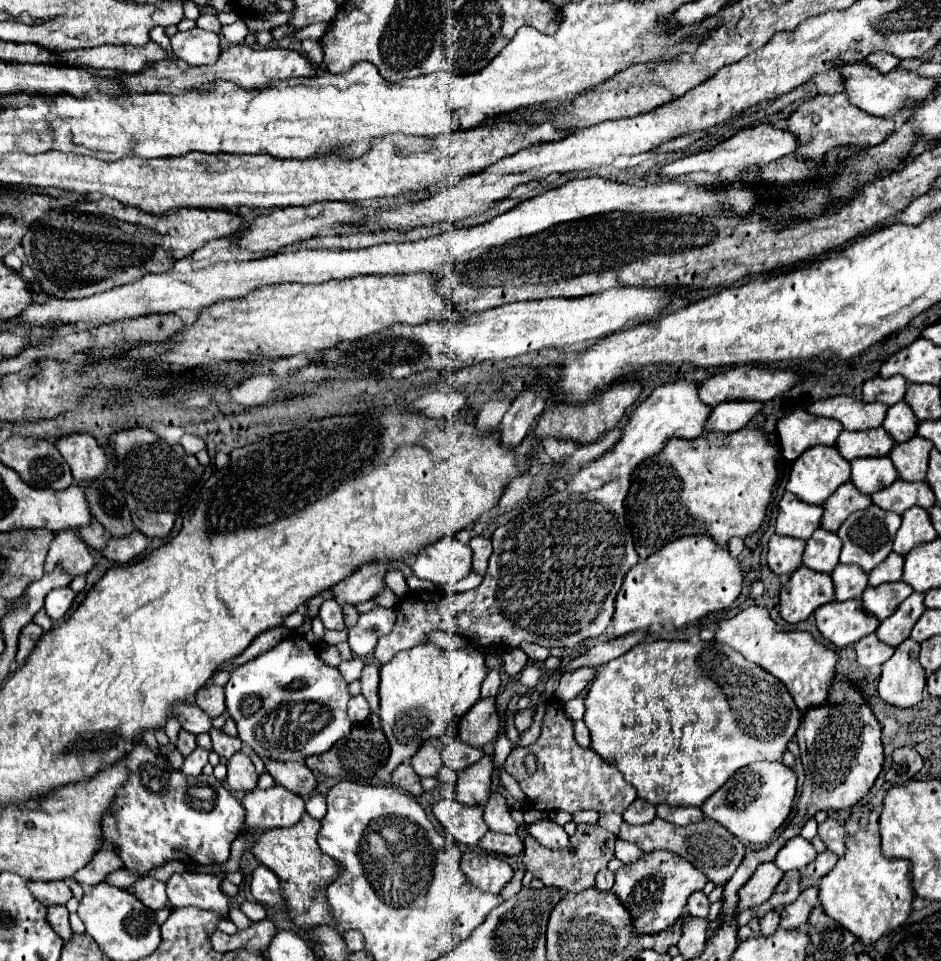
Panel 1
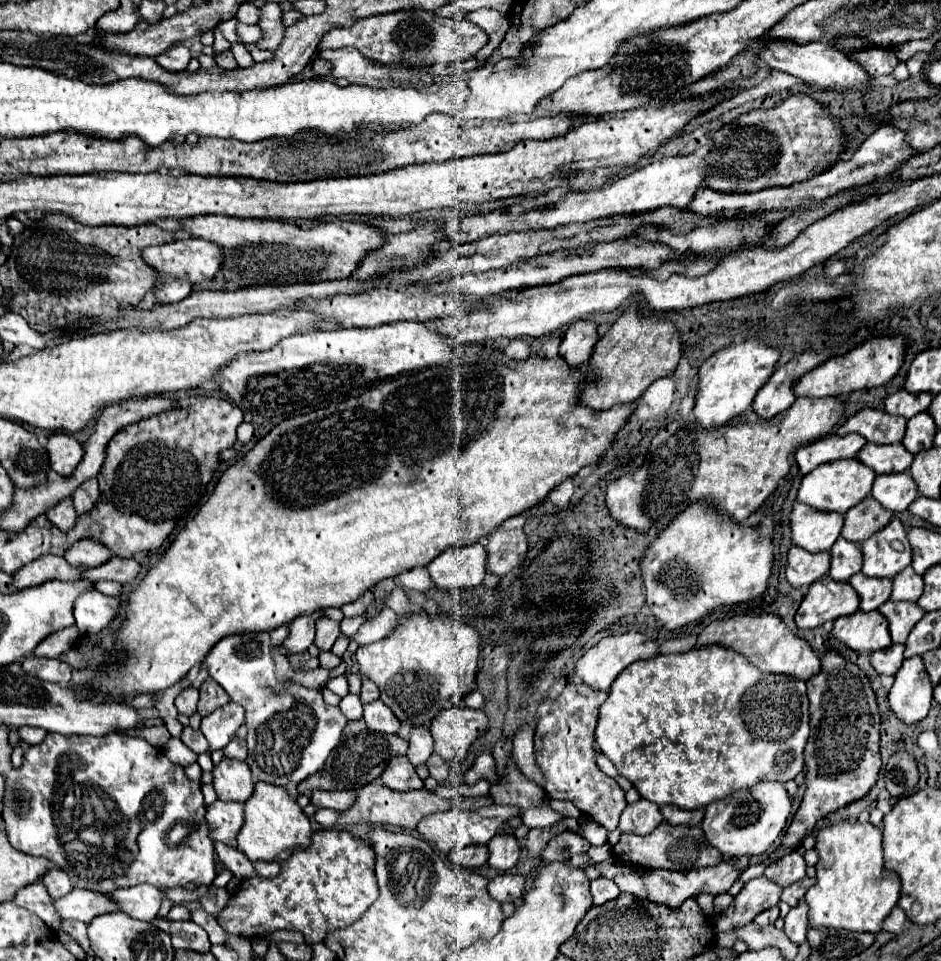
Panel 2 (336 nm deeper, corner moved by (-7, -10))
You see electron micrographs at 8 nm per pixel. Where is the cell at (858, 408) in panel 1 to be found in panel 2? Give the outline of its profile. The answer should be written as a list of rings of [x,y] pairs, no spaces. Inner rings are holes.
[[[864,408],[852,418],[848,418],[836,432],[840,436],[856,432],[874,444],[896,444],[902,442],[904,430],[906,430],[906,418],[892,416],[882,410]]]

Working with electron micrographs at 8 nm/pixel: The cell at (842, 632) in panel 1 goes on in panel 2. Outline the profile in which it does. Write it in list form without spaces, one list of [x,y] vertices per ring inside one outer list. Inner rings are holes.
[[[854,612],[834,622],[832,634],[856,652],[876,652],[892,644],[888,632],[888,620],[880,612]]]

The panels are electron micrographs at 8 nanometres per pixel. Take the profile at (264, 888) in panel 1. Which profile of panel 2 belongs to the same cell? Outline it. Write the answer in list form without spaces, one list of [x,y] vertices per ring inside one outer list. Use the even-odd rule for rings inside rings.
[[[214,842],[214,846],[216,846],[216,856],[218,856],[218,860],[220,860],[228,870],[232,870],[238,880],[246,880],[246,878],[258,876],[256,870],[254,870],[254,866],[252,866],[252,862],[250,862],[250,860],[246,858],[246,854],[242,854],[238,848],[230,848],[230,846],[226,846],[224,842]]]

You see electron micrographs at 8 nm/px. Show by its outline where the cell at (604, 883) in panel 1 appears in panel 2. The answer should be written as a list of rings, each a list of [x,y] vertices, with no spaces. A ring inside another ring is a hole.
[[[604,876],[592,880],[592,896],[594,896],[594,906],[600,906],[604,902],[610,902],[618,898],[620,888],[614,884],[614,880],[608,880]]]

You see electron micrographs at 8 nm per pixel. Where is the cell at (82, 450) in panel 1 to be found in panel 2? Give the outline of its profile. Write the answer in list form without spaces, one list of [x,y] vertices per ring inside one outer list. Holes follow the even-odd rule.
[[[52,434],[46,444],[48,458],[50,458],[50,468],[62,476],[70,476],[78,462],[82,460],[82,446],[76,438],[68,434]]]

